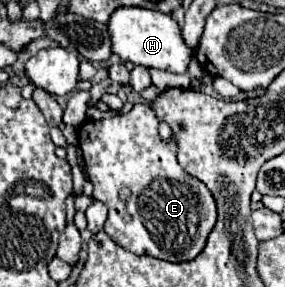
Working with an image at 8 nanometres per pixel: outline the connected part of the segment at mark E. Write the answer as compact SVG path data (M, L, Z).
M148 103L134 105L126 115L106 117L102 121L88 121L78 127L80 149L84 157L84 169L94 185L94 199L100 199L108 207L108 219L104 231L124 249L150 255L170 263L184 263L196 259L208 241L210 231L216 225L216 201L208 187L190 177L176 161L176 143L164 143L158 137L158 119Z

